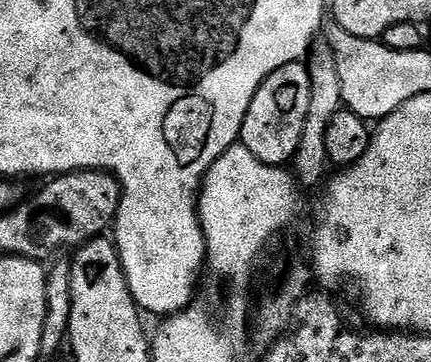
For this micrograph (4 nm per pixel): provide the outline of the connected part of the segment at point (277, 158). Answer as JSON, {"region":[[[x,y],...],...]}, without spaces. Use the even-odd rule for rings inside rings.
{"region":[[[293,61],[272,71],[256,91],[248,115],[244,115],[240,144],[248,147],[260,163],[285,166],[293,162],[294,153],[300,147],[300,135],[304,135],[309,98],[310,71],[302,61]]]}

